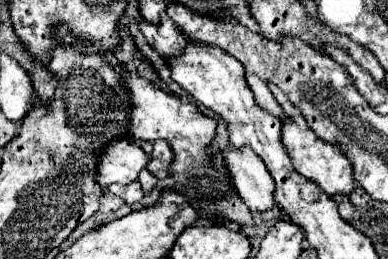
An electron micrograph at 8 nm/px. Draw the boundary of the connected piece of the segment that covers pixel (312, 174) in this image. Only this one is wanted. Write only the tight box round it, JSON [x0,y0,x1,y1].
[272,85,356,195]

